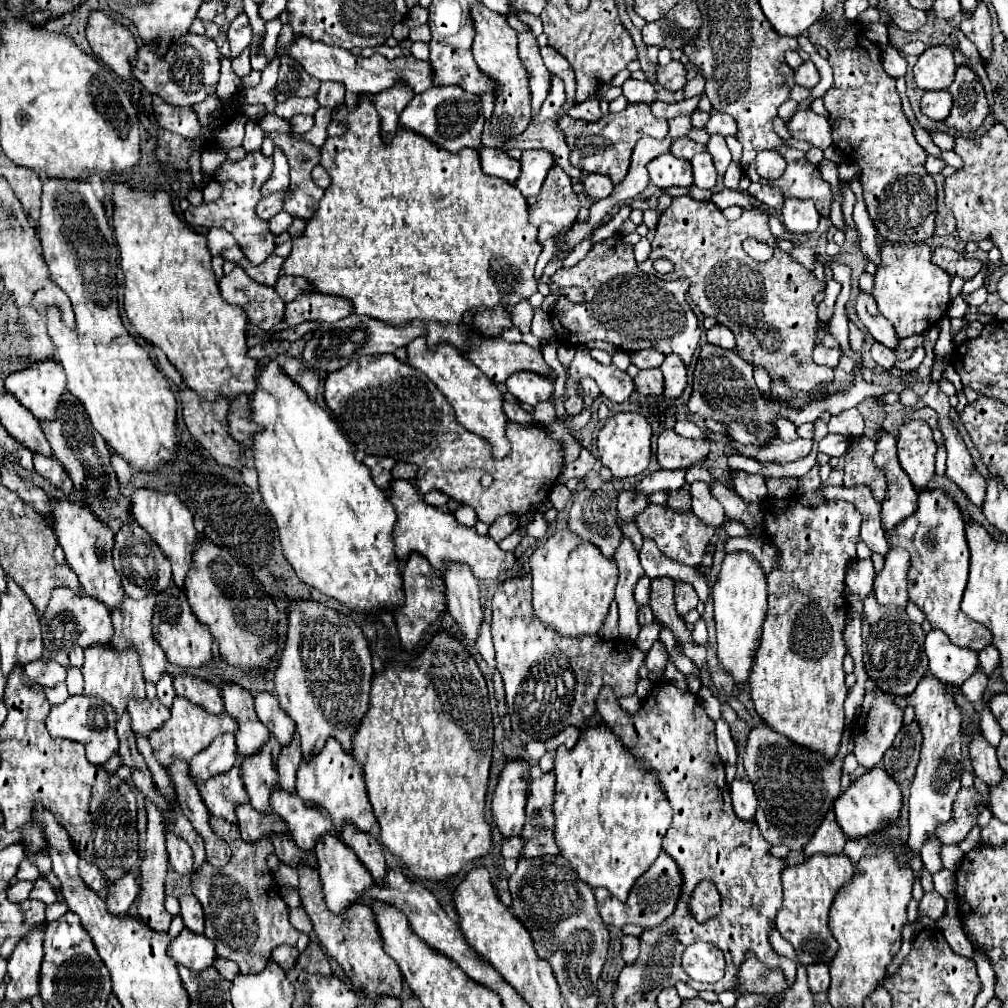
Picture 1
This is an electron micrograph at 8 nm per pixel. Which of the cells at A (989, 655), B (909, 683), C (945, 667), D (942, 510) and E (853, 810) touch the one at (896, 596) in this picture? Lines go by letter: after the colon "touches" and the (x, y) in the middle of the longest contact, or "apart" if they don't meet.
A: apart
B: touches (886, 604)
C: apart
D: touches (908, 569)
E: apart

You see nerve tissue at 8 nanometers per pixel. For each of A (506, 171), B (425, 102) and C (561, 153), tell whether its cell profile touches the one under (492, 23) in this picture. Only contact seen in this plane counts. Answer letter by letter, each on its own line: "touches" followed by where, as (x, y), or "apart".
A: touches (491, 147)
B: touches (481, 133)
C: touches (518, 135)

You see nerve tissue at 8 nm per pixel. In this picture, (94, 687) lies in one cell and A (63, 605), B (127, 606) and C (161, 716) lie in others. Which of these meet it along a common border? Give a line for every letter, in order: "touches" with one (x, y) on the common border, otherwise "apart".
A: touches (97, 644)
B: touches (135, 653)
C: touches (133, 699)

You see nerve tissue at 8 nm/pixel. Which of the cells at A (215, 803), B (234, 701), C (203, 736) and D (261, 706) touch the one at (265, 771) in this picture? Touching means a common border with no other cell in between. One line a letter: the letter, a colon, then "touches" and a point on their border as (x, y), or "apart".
A: touches (244, 784)
B: touches (256, 752)
C: apart
D: touches (276, 739)

